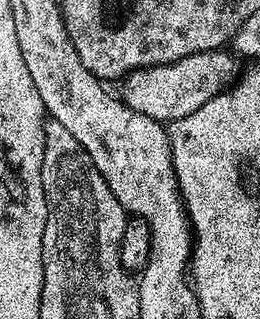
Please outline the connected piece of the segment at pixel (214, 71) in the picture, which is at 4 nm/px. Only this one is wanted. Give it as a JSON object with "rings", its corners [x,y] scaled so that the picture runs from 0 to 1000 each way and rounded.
{"rings":[[[869,150],[708,176],[708,188],[677,188],[662,201],[573,207],[488,232],[462,257],[462,307],[492,339],[585,376],[665,389],[708,364],[738,364],[738,351],[800,326],[815,301],[896,270],[923,232],[915,204],[919,185]]]}

